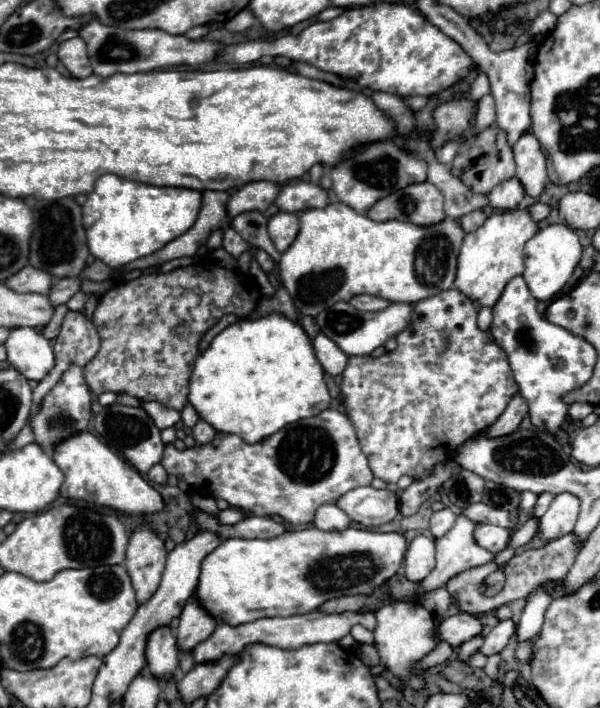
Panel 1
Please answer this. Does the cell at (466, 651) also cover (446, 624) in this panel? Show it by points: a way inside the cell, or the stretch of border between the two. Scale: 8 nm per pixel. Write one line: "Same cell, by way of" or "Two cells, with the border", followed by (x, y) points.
Two cells, with the border (456, 650), (462, 644), (464, 644), (464, 642), (468, 642), (468, 640), (472, 640), (472, 638), (476, 638), (476, 636), (482, 635)

